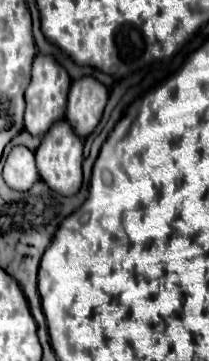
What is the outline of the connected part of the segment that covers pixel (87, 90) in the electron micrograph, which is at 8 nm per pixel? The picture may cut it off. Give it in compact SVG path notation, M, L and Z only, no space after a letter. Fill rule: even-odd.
M82 77L72 83L68 95L66 121L70 115L70 125L76 135L88 137L102 119L108 101L108 89L94 77Z

